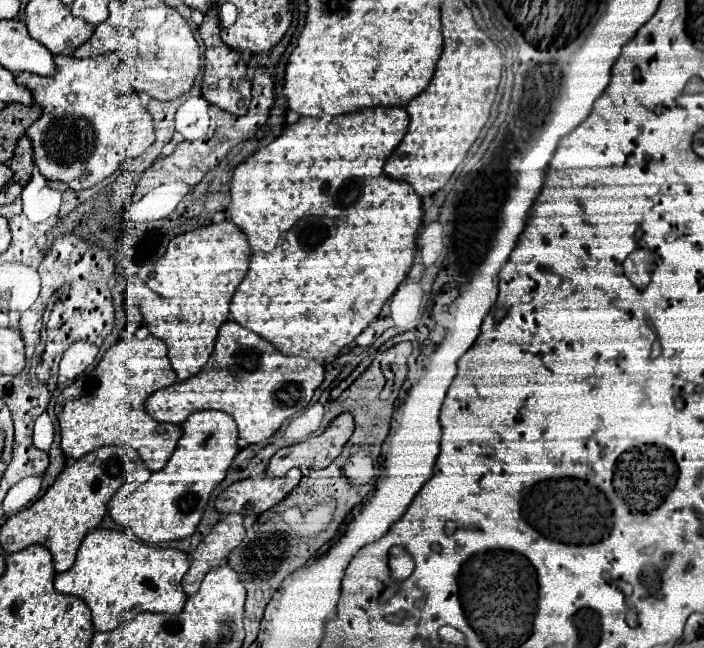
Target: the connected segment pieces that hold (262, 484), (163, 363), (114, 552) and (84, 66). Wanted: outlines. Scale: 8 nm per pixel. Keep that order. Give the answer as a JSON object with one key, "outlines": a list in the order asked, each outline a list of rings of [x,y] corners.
{"outlines":[[[[292,468],[286,476],[280,478],[272,478],[272,474],[266,472],[258,478],[238,480],[220,492],[216,498],[216,510],[224,514],[238,512],[244,516],[260,514],[286,498],[296,488],[300,478],[300,468]]],[[[136,336],[118,340],[106,350],[94,372],[76,378],[62,390],[54,412],[60,422],[62,450],[66,456],[80,458],[100,446],[116,444],[136,448],[148,470],[160,470],[166,466],[182,436],[182,428],[176,424],[154,422],[144,410],[144,404],[154,390],[172,386],[178,380],[166,350],[164,340],[154,336],[144,340],[138,340]]],[[[96,528],[82,540],[74,566],[56,574],[54,588],[82,598],[92,610],[94,628],[110,632],[140,612],[180,614],[186,604],[180,582],[188,566],[188,556],[178,548],[150,546],[130,538],[126,532]]],[[[94,54],[86,58],[75,56],[54,56],[58,66],[54,76],[36,76],[30,72],[22,72],[16,76],[20,86],[26,86],[34,102],[38,102],[44,112],[42,116],[26,130],[26,136],[34,146],[34,160],[42,176],[48,180],[62,180],[72,190],[86,190],[108,178],[118,166],[126,160],[136,158],[154,142],[154,126],[145,105],[150,98],[130,84],[130,72],[126,70],[126,62],[120,54]]]]}

